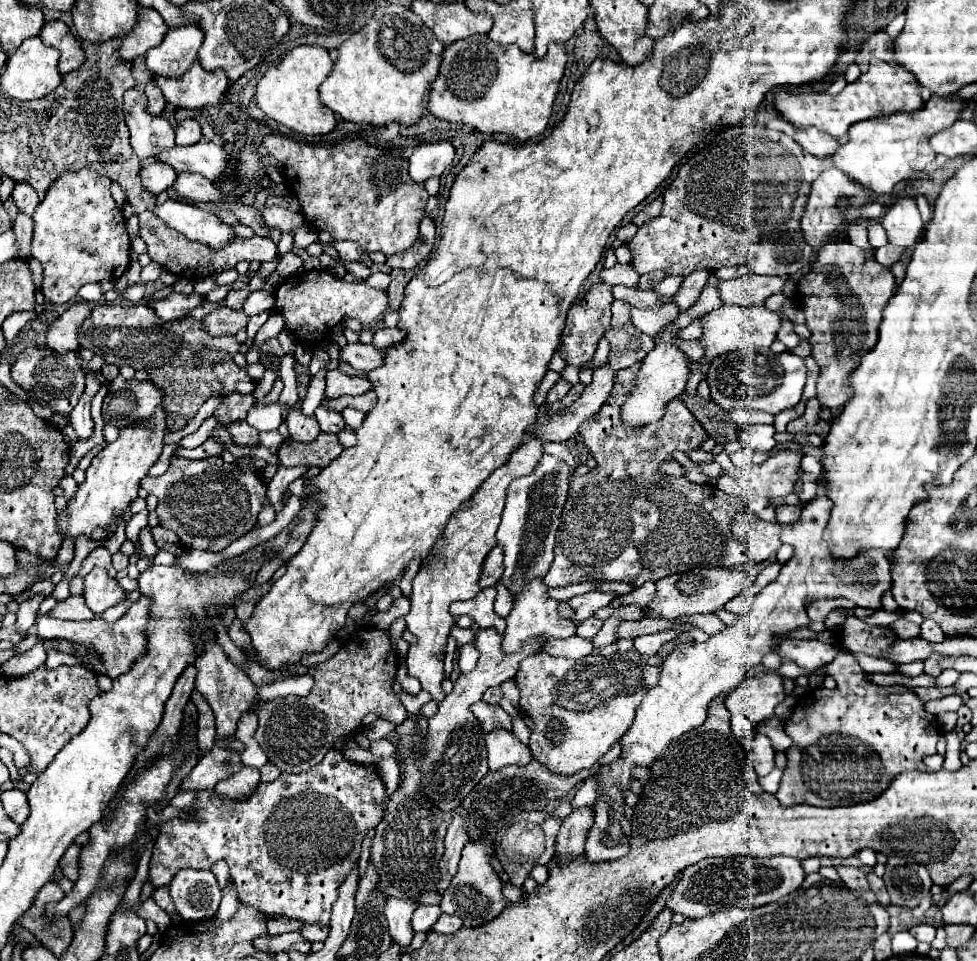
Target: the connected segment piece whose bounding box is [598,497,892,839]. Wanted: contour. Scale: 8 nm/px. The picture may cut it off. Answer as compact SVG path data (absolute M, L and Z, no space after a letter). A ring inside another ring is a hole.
M826 497L814 499L796 523L782 525L780 541L790 543L796 549L796 555L782 567L778 579L766 585L760 595L752 603L752 611L742 615L734 627L726 627L718 635L710 637L706 643L682 645L668 655L658 675L658 683L648 689L642 703L636 709L636 719L622 737L622 755L602 767L600 777L600 797L602 793L610 793L610 817L612 823L604 835L604 839L618 839L622 835L618 817L622 815L624 789L630 789L632 767L646 765L650 767L658 755L664 755L668 743L678 739L682 733L702 725L706 721L708 705L714 697L730 693L734 687L742 683L750 667L762 663L762 657L772 651L776 635L784 635L792 629L808 625L806 603L818 599L850 599L866 609L882 609L882 593L890 589L890 563L884 551L870 551L868 555L860 555L852 561L834 561L826 541L822 539L822 531L828 523L832 503ZM622 787L622 789L618 789Z

